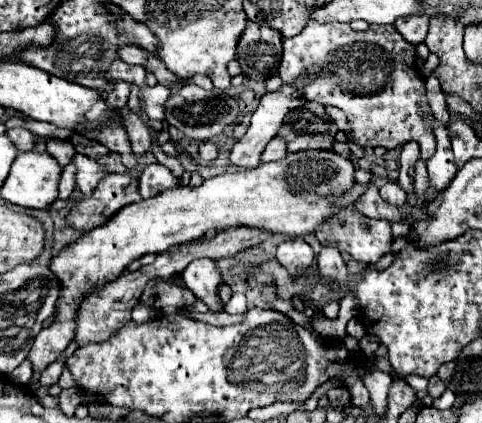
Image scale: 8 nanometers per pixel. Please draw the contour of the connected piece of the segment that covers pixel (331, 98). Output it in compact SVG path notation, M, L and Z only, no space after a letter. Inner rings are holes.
M309 20L301 34L283 40L283 60L279 66L279 76L285 84L297 84L305 80L303 94L319 104L331 104L345 112L349 130L345 136L357 146L383 146L395 148L409 140L421 146L421 158L429 160L435 154L435 134L433 134L433 112L425 96L425 80L419 74L415 46L407 44L395 26L371 26L365 32L351 30L349 24L319 24Z

